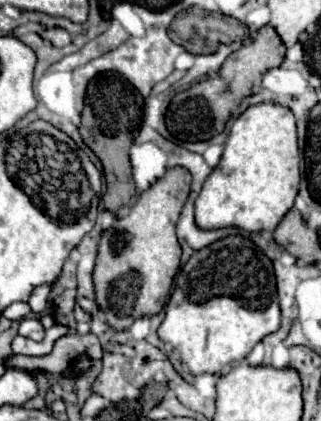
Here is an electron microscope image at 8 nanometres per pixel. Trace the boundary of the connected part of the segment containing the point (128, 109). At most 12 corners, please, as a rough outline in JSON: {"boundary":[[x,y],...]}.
{"boundary":[[120,74],[88,84],[80,136],[102,162],[108,210],[136,194],[128,150],[142,96]]}

